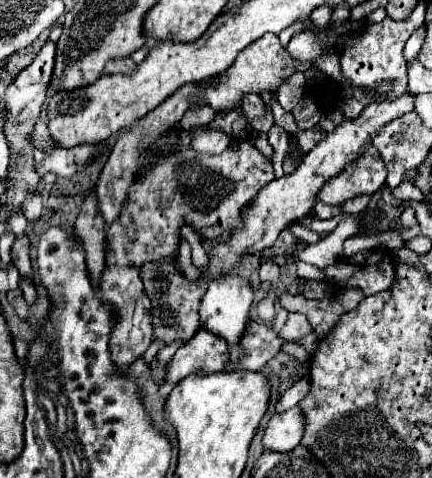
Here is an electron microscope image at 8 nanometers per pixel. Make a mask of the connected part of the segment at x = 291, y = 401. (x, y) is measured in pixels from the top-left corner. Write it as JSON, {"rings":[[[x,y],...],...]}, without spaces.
{"rings":[[[308,377],[300,379],[284,395],[280,395],[280,401],[276,403],[276,411],[288,411],[288,409],[296,407],[298,401],[302,401],[302,397],[306,397],[306,393],[308,393]]]}

